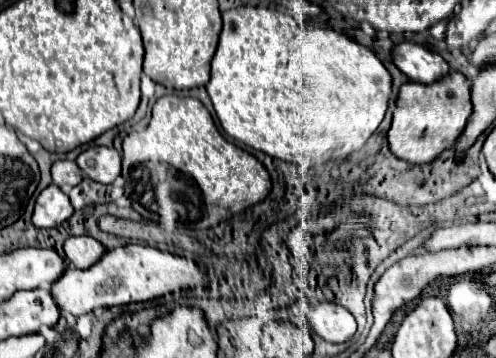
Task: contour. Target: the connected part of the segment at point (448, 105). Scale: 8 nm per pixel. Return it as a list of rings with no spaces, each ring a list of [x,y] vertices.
[[[450,72],[434,84],[406,82],[400,88],[392,126],[388,130],[388,148],[400,160],[410,164],[430,164],[434,162],[448,146],[452,146],[472,114],[470,98],[470,80],[460,72]]]

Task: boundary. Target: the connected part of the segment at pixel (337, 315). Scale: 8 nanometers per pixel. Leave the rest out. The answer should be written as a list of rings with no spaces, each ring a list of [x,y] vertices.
[[[336,302],[310,304],[306,318],[310,328],[328,342],[346,342],[356,332],[354,316]]]

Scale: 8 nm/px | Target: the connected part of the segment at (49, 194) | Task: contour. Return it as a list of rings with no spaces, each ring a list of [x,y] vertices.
[[[50,184],[36,198],[32,224],[36,228],[56,228],[68,220],[72,212],[74,208],[70,204],[70,198],[58,186]]]

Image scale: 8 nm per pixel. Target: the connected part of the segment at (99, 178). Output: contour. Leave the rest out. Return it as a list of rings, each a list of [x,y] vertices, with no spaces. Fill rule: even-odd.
[[[90,146],[78,156],[76,162],[88,178],[100,184],[110,184],[120,174],[120,154],[114,148]]]

